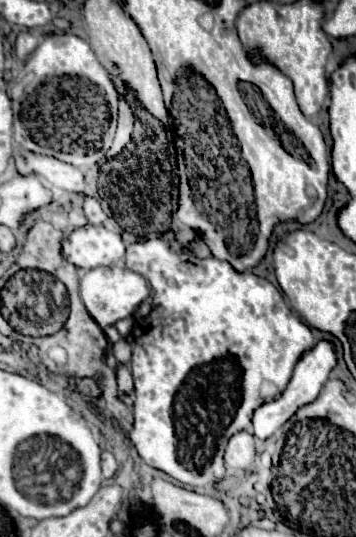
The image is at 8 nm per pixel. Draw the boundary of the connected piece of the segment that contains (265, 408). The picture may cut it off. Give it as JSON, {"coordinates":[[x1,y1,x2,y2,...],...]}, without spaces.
{"coordinates":[[321,340,317,342,317,346,313,350,309,350,307,354,303,354,303,358,297,362,295,370,293,370,293,376,291,376,291,382,289,386,285,388,285,392,277,398,277,400,271,400,271,402,265,402,261,404,255,414,253,414,253,434,255,438,259,440,265,440,269,438,277,428,281,428,301,406,313,402,319,392,321,392,321,386,323,382,327,380,329,372,337,366,337,356,335,356,335,346,329,342,329,340]]}

